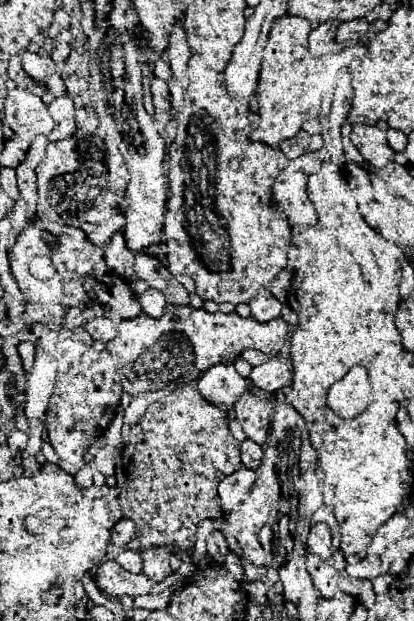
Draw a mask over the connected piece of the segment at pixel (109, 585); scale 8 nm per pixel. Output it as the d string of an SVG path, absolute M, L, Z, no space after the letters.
M102 560L96 566L96 582L102 588L102 592L106 592L114 598L120 598L122 594L128 594L134 598L140 594L148 594L152 588L152 584L146 580L146 576L132 574L114 560Z

